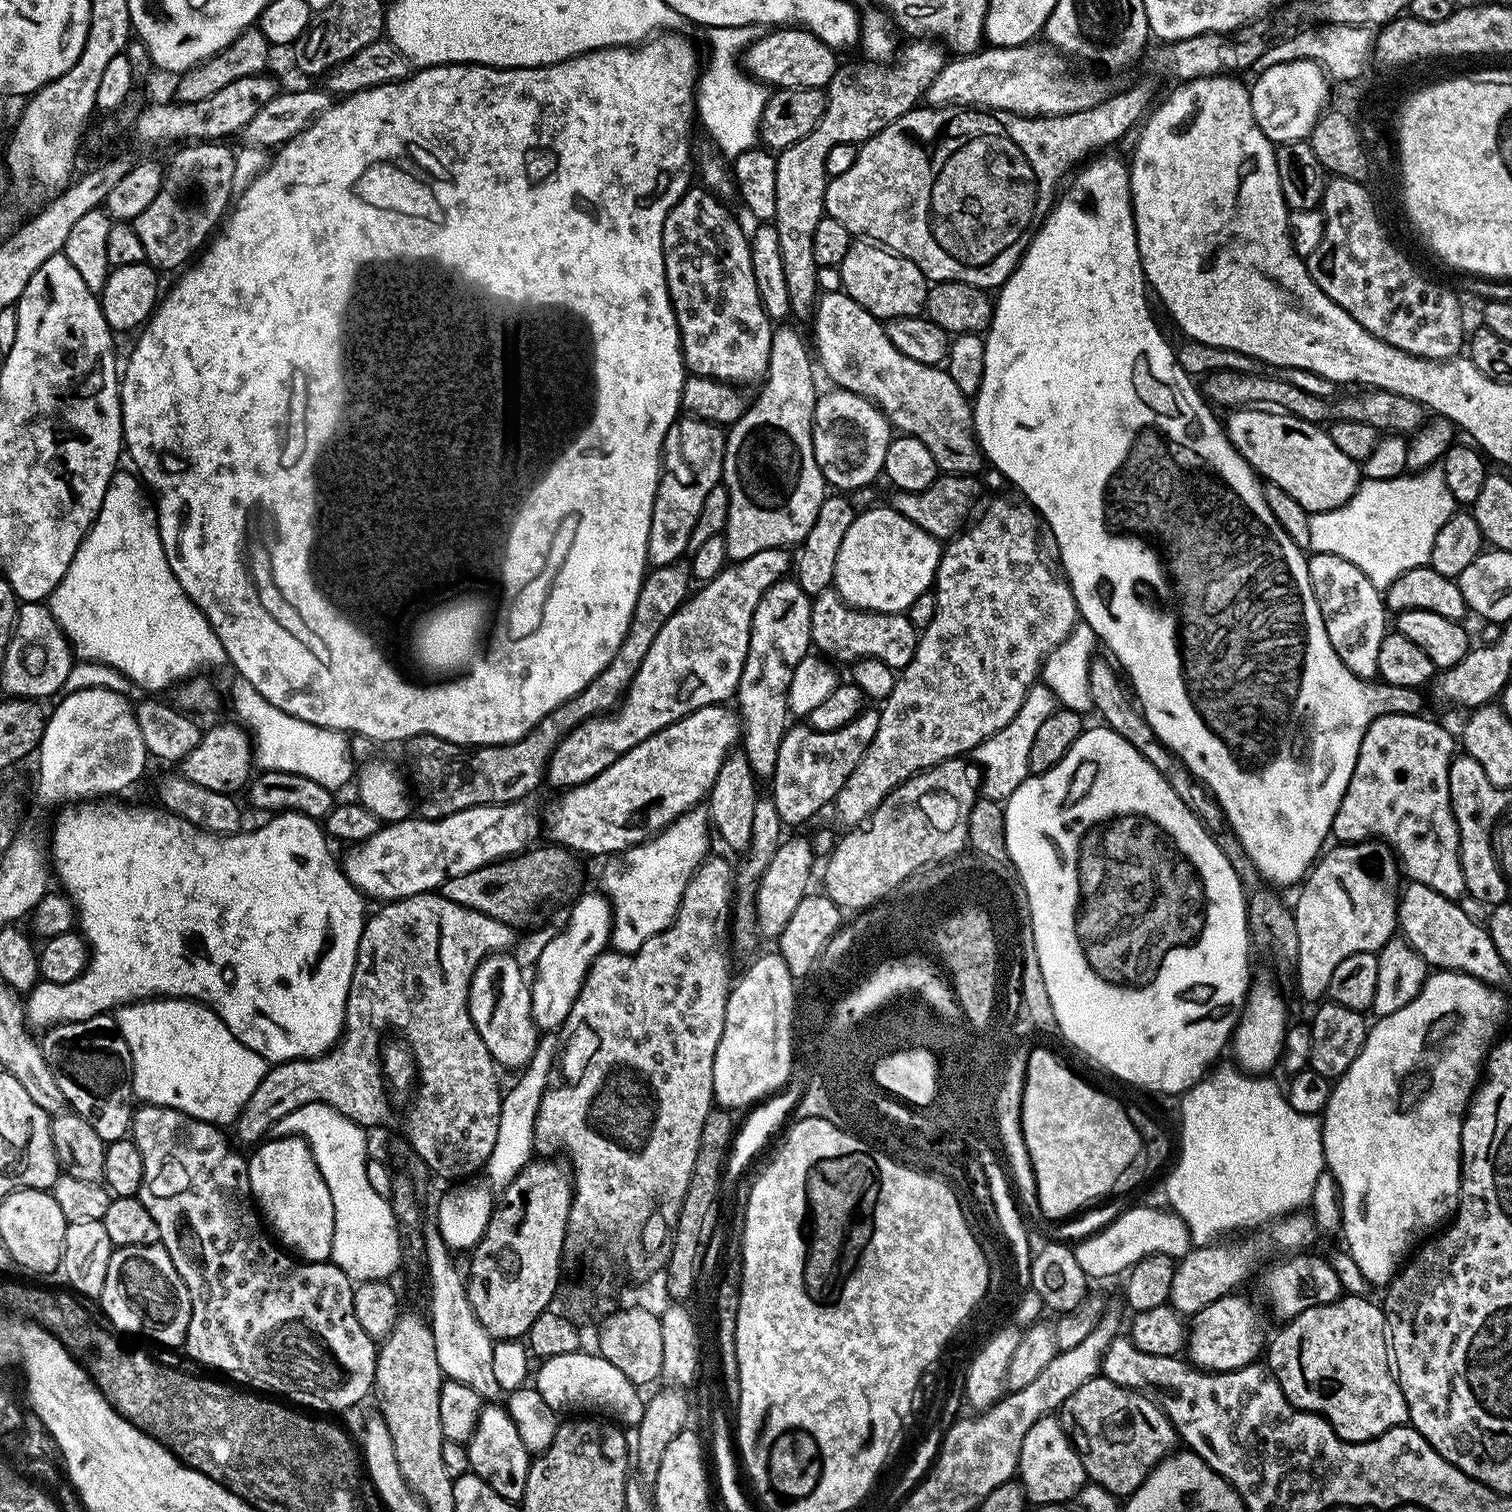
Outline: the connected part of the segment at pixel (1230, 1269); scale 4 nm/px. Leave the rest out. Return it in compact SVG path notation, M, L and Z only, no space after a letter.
M1254 1233L1243 1235L1246 1237L1236 1242L1223 1241L1192 1246L1183 1257L1177 1259L1168 1295L1168 1303L1173 1310L1185 1318L1191 1318L1198 1310L1206 1310L1210 1302L1218 1302L1218 1298L1231 1295L1237 1289L1235 1287L1240 1285L1268 1254L1267 1236Z

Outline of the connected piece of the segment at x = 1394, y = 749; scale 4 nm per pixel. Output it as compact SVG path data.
M1387 712L1378 716L1362 738L1350 786L1346 786L1338 814L1334 814L1331 835L1337 836L1335 839L1341 844L1361 844L1363 840L1374 839L1387 844L1409 881L1425 884L1430 890L1459 901L1465 895L1464 879L1458 826L1450 802L1450 762L1457 748L1451 734L1442 725L1427 720L1424 714Z

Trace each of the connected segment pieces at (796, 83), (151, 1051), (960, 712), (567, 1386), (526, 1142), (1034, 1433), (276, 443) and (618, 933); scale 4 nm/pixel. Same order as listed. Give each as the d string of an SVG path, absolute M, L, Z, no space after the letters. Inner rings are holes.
M780 26L769 34L761 35L759 40L745 48L742 53L742 67L753 80L759 80L773 89L818 88L827 89L830 78L834 78L838 67L837 49L826 46L807 28L799 26Z
M153 998L125 1004L114 1012L116 1027L132 1055L132 1094L137 1101L173 1108L217 1126L231 1125L246 1106L250 1094L268 1073L269 1061L247 1048L218 1018L218 1014L199 1000Z
M1004 496L994 497L981 510L980 517L976 521L973 519L961 531L960 535L952 537L951 540L943 545L940 553L940 565L936 571L934 581L934 595L936 597L936 613L934 618L930 621L928 627L919 633L916 642L916 653L913 654L912 660L907 666L899 669L894 690L890 690L887 700L879 705L878 730L874 734L870 746L866 746L858 766L852 771L850 778L846 778L842 790L836 795L834 809L836 808L836 816L844 823L843 827L845 829L855 828L857 824L867 820L870 813L899 784L906 782L911 776L917 776L921 770L932 768L935 764L941 764L943 760L963 757L965 755L963 752L966 752L966 754L971 753L974 748L994 735L996 731L1002 730L1018 714L1018 710L1022 706L1027 692L1030 691L1033 684L1037 683L1044 666L1044 660L1076 627L1078 613L1076 611L1076 599L1072 593L1072 587L1070 587L1063 575L1057 574L1055 576L1044 565L1044 560L1040 557L1040 544L1036 541L1037 513L1027 503L1021 502L1019 499L1016 500L1007 500Z
M581 1350L574 1354L562 1354L555 1358L541 1361L537 1374L536 1371L534 1374L534 1380L536 1376L536 1381L534 1381L535 1389L544 1398L544 1402L548 1404L550 1409L557 1412L570 1410L572 1412L569 1413L572 1414L584 1413L599 1416L614 1421L626 1428L636 1427L642 1420L645 1401L639 1387L635 1386L618 1367L612 1365L599 1353L592 1352L592 1354L588 1354L586 1352L586 1350Z
M552 1030L545 1031L536 1041L536 1049L530 1058L528 1067L519 1073L520 1081L509 1092L507 1089L503 1093L500 1101L498 1136L486 1165L487 1171L515 1174L523 1170L533 1159L538 1106L542 1102L542 1094L548 1088L550 1077L557 1067L561 1047L557 1033Z
M1055 1415L1043 1416L1034 1426L1030 1426L1026 1438L1022 1438L1018 1479L1024 1485L1024 1494L1036 1504L1063 1504L1077 1496L1086 1483L1084 1467L1076 1447L1068 1440L1064 1427Z
M668 30L635 46L599 48L557 64L543 64L541 68L436 64L432 68L413 71L396 84L374 86L337 99L297 136L275 149L268 167L254 178L254 182L250 182L248 189L235 197L218 235L199 253L195 263L183 273L185 276L169 290L168 297L166 292L157 303L148 323L135 337L136 345L120 376L120 413L124 419L123 447L127 459L129 456L136 463L135 471L154 493L162 546L166 550L170 570L174 570L174 578L178 578L182 590L200 605L212 624L224 647L227 663L232 663L240 671L237 672L239 679L250 682L250 686L254 686L254 690L258 690L270 706L278 706L278 710L319 728L333 728L345 734L357 732L368 740L406 742L412 736L430 734L469 746L509 744L522 738L535 724L542 722L542 718L562 706L562 702L574 698L574 694L581 692L610 663L614 654L618 654L618 646L622 646L622 638L632 621L634 602L638 602L640 587L649 567L650 518L656 487L660 485L662 475L664 439L670 426L681 415L680 399L686 375L676 311L672 308L664 273L662 246L666 218L694 180L692 120L694 124L698 112L694 89L702 71L702 60L696 57L695 46L680 34L679 31ZM324 436L338 440L338 446L334 448L334 466L324 458L312 466L312 456L316 456L316 448L320 448L320 440L324 440ZM540 472L548 473L540 480ZM516 495L528 497L508 532L508 504L515 502Z
M704 810L683 812L673 824L669 824L662 832L657 832L650 840L636 844L625 852L613 855L604 868L603 895L607 896L612 909L612 935L610 944L615 951L634 953L640 949L654 934L666 930L676 919L676 911L680 908L682 894L696 873L696 868L709 855L708 832L710 836L710 821Z

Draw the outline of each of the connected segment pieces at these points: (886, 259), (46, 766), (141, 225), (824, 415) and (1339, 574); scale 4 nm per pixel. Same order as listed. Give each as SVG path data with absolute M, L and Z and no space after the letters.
M853 242L839 266L842 291L881 322L924 312L930 282L913 260L871 242Z
M91 688L90 690L78 690L69 696L61 695L59 697L60 705L56 709L49 711L44 723L44 733L42 734L42 742L38 749L38 757L40 756L40 769L36 772L36 794L44 804L56 804L55 806L64 806L69 802L80 802L85 798L108 798L111 792L120 792L123 788L128 788L132 784L132 780L128 776L116 776L116 772L140 772L144 768L144 760L149 759L146 746L142 742L142 734L138 730L138 722L136 721L136 713L134 711L133 701L128 701L129 697L123 692L115 692L114 690L106 690L105 688Z
M192 142L177 147L180 149L166 164L164 181L154 202L150 202L150 206L146 206L146 210L131 221L134 234L138 234L142 242L145 261L153 268L183 269L209 243L210 237L225 219L234 200L232 187L236 161L235 151L225 144Z
M831 390L819 397L812 415L812 445L814 458L822 470L825 481L833 489L864 488L884 471L884 459L888 445L894 439L894 429L877 408L865 396L843 390Z
M1312 552L1308 556L1308 573L1334 654L1342 658L1355 676L1372 680L1378 673L1378 650L1390 624L1381 589L1376 588L1374 582L1354 566L1354 562L1346 562L1346 558L1325 552Z

